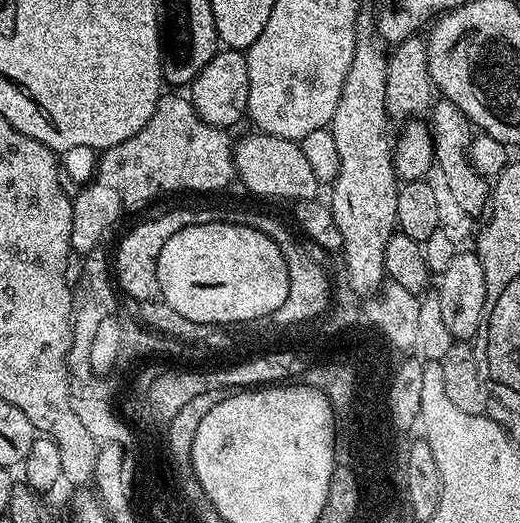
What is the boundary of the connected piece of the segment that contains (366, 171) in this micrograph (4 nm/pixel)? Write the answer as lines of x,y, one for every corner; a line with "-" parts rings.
359,39
354,46
352,66
348,66
348,74
344,78
344,90
340,94
340,102
336,102
336,110
332,114
328,129
335,139
339,154
338,176
332,181
328,207
334,216
335,224
343,238
340,256
344,265
350,269
353,284
361,292
370,291
378,282
381,272
385,269
385,247
398,226
396,202
400,191
400,181
394,170
392,155
392,140
386,133
388,117
386,114
386,61
387,53
377,48
379,45
373,39

